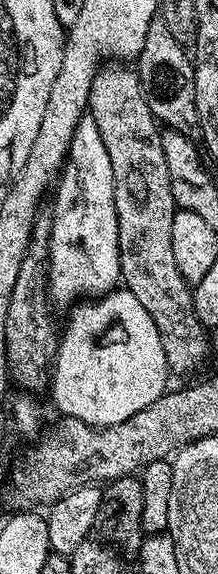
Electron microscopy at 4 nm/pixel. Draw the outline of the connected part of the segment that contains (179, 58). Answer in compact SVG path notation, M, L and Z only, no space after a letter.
M161 17L154 18L152 25L148 25L148 37L144 41L144 49L140 49L138 54L136 70L142 83L143 97L158 123L171 131L197 136L200 128L194 96L194 64L187 48L172 37Z

